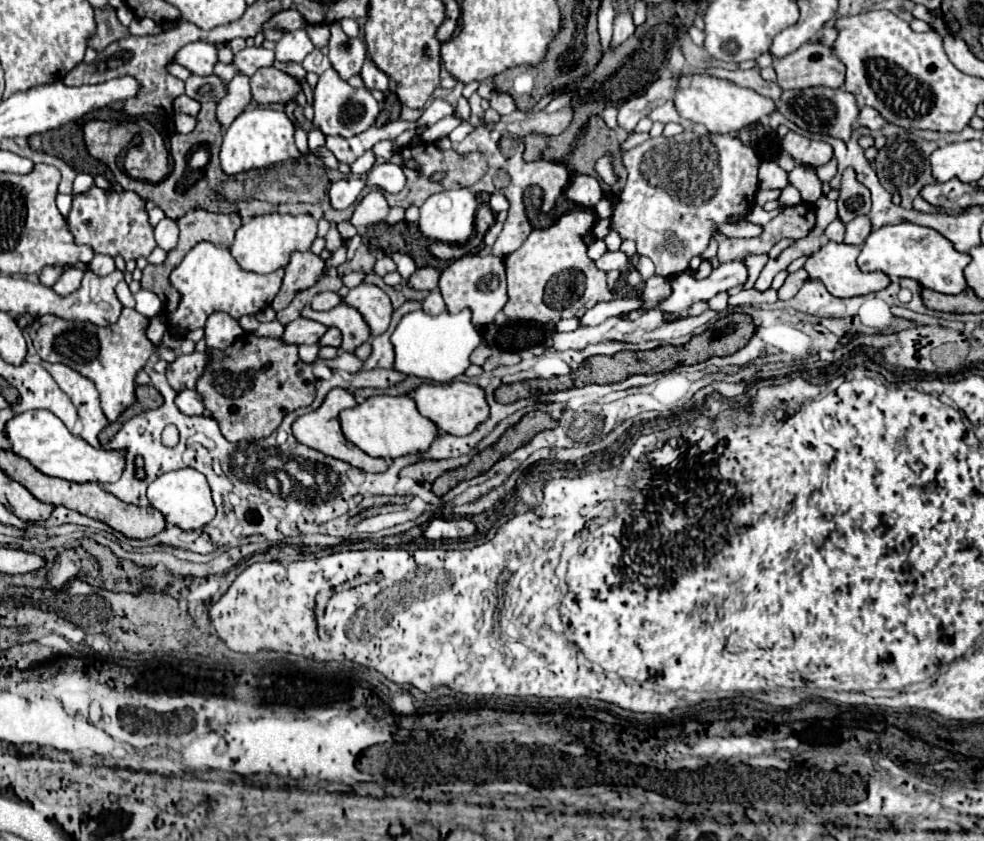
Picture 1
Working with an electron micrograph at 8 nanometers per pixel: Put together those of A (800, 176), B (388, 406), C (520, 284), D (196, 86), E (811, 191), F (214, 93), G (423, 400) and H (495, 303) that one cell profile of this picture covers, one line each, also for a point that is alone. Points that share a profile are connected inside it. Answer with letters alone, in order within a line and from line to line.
A E
B
C
D F
G
H

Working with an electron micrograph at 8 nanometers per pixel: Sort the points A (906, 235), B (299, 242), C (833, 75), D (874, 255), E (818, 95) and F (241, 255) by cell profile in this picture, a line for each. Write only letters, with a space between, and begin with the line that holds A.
A D
B F
C
E

